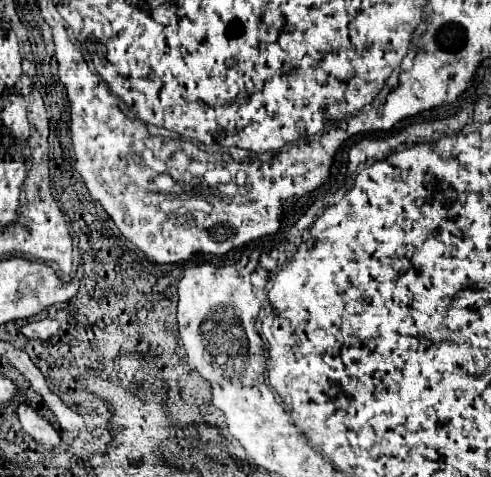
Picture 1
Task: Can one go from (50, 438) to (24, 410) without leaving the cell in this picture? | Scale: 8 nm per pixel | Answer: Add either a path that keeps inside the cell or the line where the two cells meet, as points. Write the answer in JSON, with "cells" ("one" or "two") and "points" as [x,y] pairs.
{"cells":"one","points":[[37,423]]}

